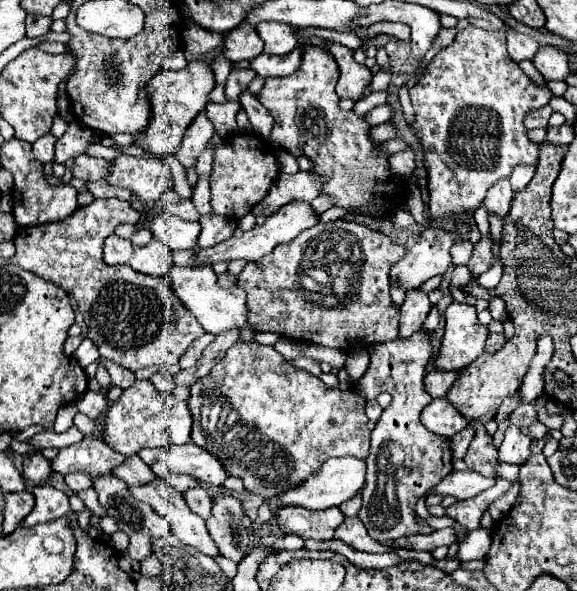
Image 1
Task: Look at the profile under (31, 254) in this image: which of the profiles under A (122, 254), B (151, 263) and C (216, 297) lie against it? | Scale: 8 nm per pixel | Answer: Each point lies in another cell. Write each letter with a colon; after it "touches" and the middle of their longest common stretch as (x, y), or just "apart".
A: touches (102, 254)
B: touches (143, 273)
C: touches (185, 306)

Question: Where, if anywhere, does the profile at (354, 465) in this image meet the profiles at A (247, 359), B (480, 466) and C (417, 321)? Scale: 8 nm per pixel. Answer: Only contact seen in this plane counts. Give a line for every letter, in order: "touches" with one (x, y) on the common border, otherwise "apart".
A: touches (319, 467)
B: apart
C: apart

